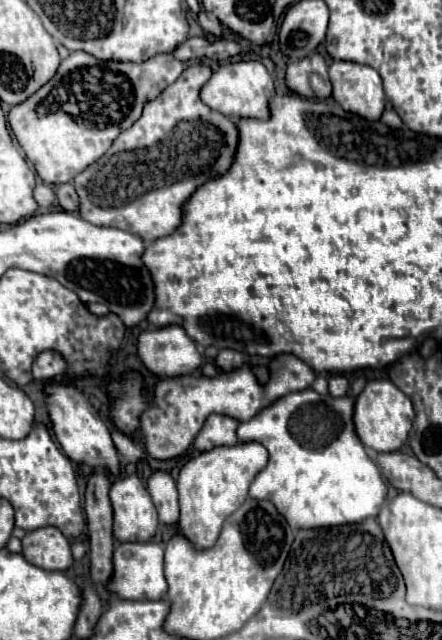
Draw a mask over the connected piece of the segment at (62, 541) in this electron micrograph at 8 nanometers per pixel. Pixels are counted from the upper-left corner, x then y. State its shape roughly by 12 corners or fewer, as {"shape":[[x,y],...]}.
{"shape":[[57,527],[23,537],[23,557],[49,571],[73,565]]}

